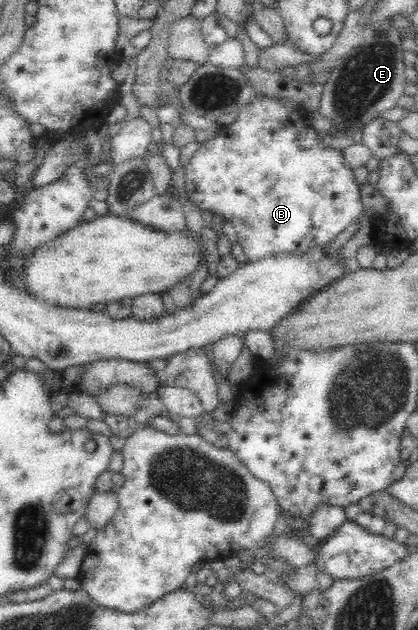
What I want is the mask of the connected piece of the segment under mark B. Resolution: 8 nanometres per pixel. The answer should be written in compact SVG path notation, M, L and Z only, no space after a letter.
M254 94L252 100L250 100L250 104L246 104L246 106L242 106L238 110L236 121L228 125L219 126L218 134L212 139L202 142L200 148L192 155L190 161L185 166L185 193L188 194L189 198L200 209L209 210L212 213L224 216L226 221L231 222L237 232L238 242L241 244L247 260L250 262L260 260L260 258L268 258L268 256L274 256L274 254L280 254L280 252L289 252L290 254L292 252L294 254L301 252L304 254L304 252L316 250L316 248L324 248L340 232L344 232L350 224L354 224L363 211L360 185L354 179L353 170L343 164L343 156L341 155L340 149L332 149L331 147L324 147L322 145L322 141L316 136L317 130L312 127L307 118L308 114L304 110L304 107L296 105L296 102L292 99L292 95L283 98L283 96Z

